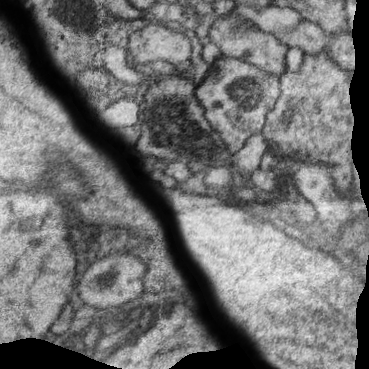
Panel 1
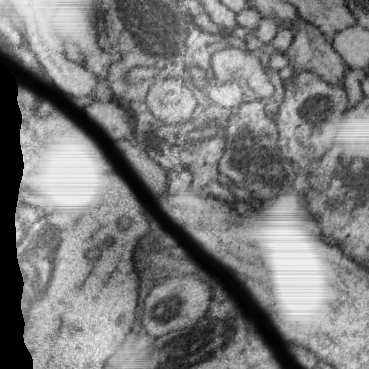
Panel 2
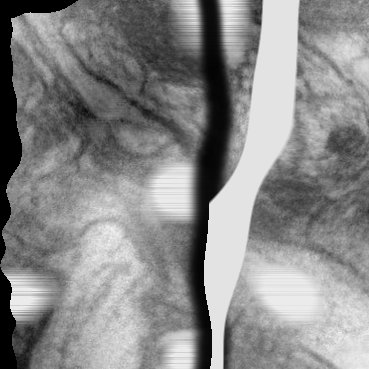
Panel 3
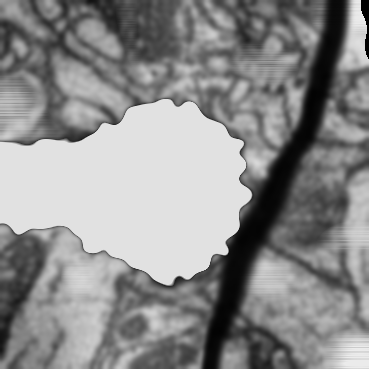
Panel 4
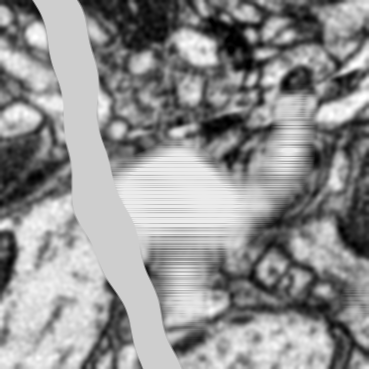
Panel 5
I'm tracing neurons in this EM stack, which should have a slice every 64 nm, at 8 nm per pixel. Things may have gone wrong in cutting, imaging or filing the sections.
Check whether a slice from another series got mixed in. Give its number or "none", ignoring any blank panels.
none

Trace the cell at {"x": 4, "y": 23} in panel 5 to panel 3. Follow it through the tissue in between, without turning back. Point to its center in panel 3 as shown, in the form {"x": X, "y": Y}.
{"x": 75, "y": 33}

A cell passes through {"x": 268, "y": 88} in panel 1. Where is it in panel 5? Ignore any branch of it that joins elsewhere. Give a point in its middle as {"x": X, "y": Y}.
{"x": 292, "y": 77}

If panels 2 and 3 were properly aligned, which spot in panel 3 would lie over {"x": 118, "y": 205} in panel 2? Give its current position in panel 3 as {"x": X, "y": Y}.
{"x": 111, "y": 251}

